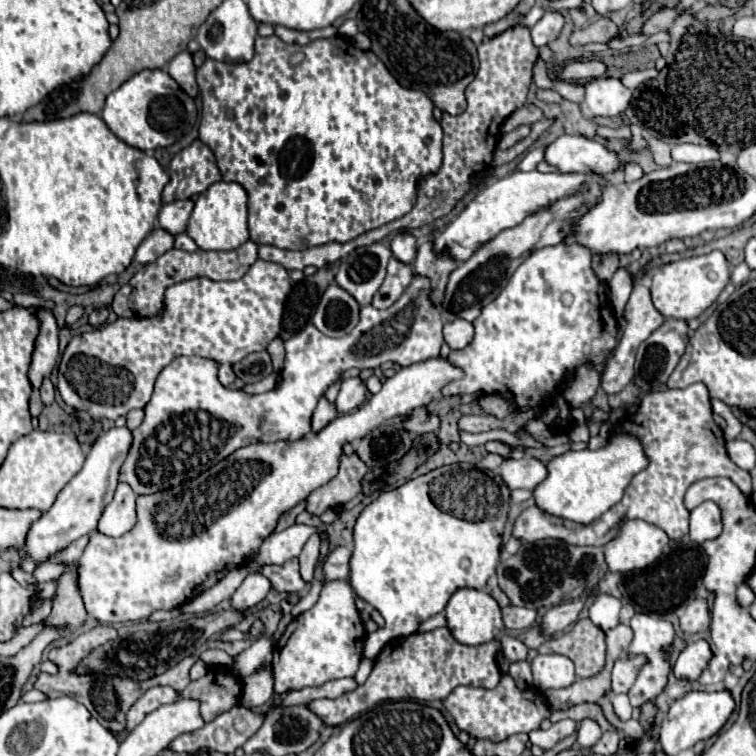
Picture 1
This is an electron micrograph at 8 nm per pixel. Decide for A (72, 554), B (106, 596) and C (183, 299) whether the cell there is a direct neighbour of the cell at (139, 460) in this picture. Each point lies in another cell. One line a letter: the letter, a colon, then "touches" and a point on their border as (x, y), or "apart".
A: apart
B: touches (222, 460)
C: touches (188, 355)

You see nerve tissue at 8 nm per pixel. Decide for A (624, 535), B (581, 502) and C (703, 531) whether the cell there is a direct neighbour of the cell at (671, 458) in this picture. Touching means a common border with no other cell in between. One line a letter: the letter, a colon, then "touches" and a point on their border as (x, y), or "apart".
A: touches (643, 520)
B: touches (616, 502)
C: touches (688, 524)

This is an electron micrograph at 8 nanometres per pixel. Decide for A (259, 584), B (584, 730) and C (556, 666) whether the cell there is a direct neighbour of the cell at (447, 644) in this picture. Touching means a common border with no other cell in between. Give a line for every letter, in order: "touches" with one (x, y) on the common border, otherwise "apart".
A: apart
B: apart
C: apart

